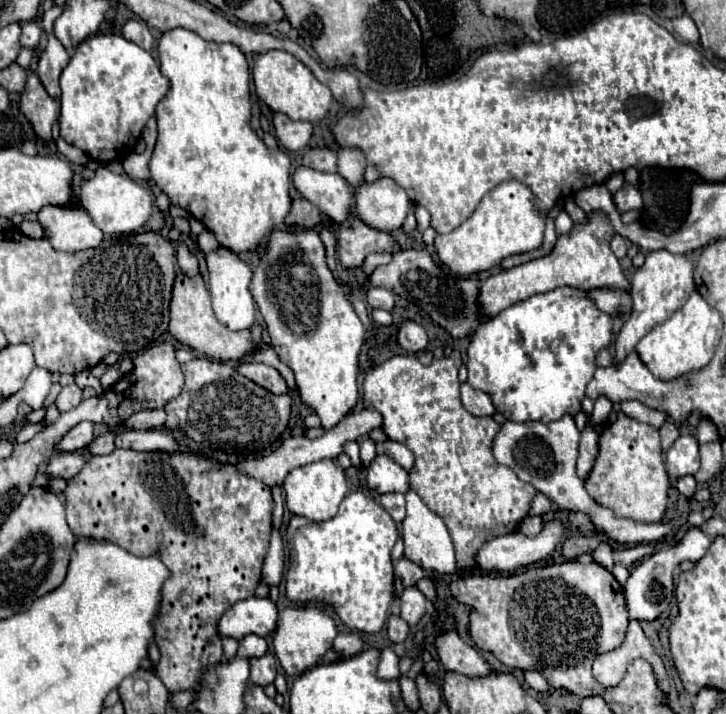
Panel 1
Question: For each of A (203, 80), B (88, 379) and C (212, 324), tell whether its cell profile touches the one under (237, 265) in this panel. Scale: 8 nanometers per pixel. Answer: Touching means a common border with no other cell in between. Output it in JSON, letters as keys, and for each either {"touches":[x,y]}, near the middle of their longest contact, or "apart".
{"A":{"touches":[231,250]},"B":"apart","C":{"touches":[217,317]}}

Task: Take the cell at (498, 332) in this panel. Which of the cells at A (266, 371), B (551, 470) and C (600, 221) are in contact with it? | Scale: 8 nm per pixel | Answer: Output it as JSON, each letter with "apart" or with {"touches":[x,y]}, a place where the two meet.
{"A":"apart","B":{"touches":[541,421]},"C":{"touches":[540,293]}}

